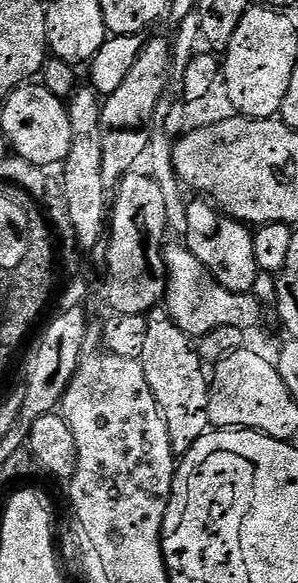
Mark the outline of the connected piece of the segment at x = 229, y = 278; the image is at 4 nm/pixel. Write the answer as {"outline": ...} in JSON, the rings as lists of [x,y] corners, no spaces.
{"outline":[[[197,200],[201,201],[193,201],[189,205],[189,229],[197,236],[197,241],[201,244],[201,249],[199,248],[201,260],[205,262],[211,270],[213,278],[224,289],[229,289],[232,293],[252,294],[253,288],[257,285],[257,277],[259,278],[253,241],[254,230],[245,222],[237,221],[224,212],[218,211],[208,200]]]}

